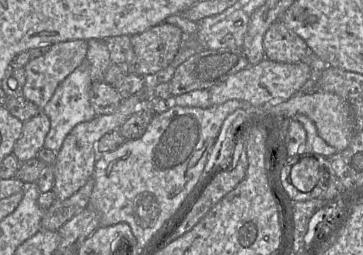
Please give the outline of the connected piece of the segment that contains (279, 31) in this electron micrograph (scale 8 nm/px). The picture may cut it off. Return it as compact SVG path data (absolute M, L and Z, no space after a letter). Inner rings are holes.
M281 21L274 22L263 38L266 59L281 63L296 63L313 51L296 33Z

